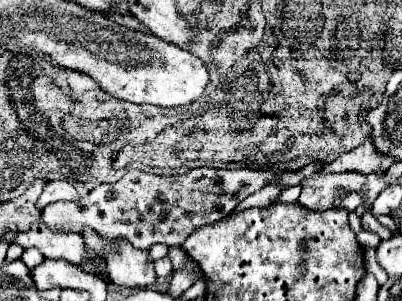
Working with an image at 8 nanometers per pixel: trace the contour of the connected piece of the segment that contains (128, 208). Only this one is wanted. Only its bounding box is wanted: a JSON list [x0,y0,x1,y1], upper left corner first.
[42,169,280,249]

